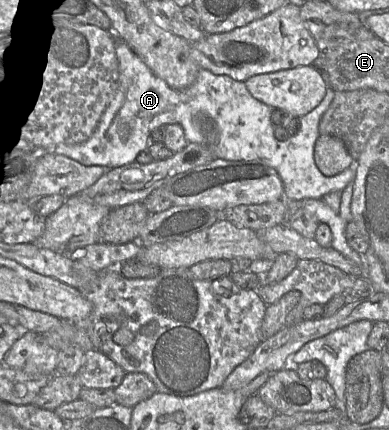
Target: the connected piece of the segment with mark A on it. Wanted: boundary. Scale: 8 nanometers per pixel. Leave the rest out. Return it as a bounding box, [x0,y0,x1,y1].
[54,39,365,272]

